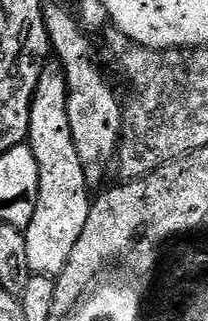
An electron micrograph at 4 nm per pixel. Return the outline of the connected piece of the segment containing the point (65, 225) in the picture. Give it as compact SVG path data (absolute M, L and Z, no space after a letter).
M46 62L31 105L27 140L39 165L39 197L29 226L24 228L29 270L35 275L56 277L63 265L67 265L67 257L71 257L71 249L75 249L75 241L79 241L83 225L87 225L91 206L91 188L71 137L71 121L67 117L68 96L67 81L60 63Z

